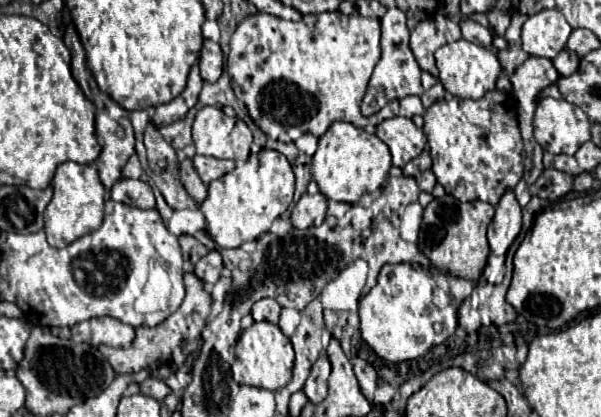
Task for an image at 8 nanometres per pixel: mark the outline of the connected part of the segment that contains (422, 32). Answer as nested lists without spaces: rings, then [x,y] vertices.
[[[427,18],[423,22],[419,22],[413,30],[411,30],[411,50],[417,58],[417,64],[421,66],[421,70],[429,72],[431,76],[439,78],[439,68],[435,64],[435,50],[441,48],[443,44],[447,44],[445,38],[445,18]]]

